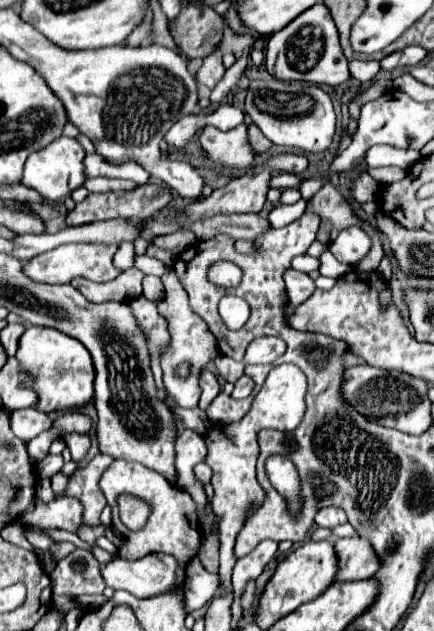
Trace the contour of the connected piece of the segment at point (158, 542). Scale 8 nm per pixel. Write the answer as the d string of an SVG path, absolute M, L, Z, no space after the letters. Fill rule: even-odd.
M113 461L105 469L105 473L101 475L99 487L101 487L109 507L113 509L115 527L125 537L123 545L119 549L123 559L133 561L133 559L141 559L143 555L147 555L151 551L163 551L163 553L175 555L175 559L181 565L179 571L185 571L185 563L189 563L197 555L203 539L198 521L197 506L187 491L179 489L177 485L165 483L165 479L157 471L151 471L151 469L143 467L141 463L129 463L129 461ZM121 493L133 493L133 495L137 495L137 497L141 497L153 505L153 515L141 531L129 531L123 525L123 521L119 519L117 495L121 495Z

